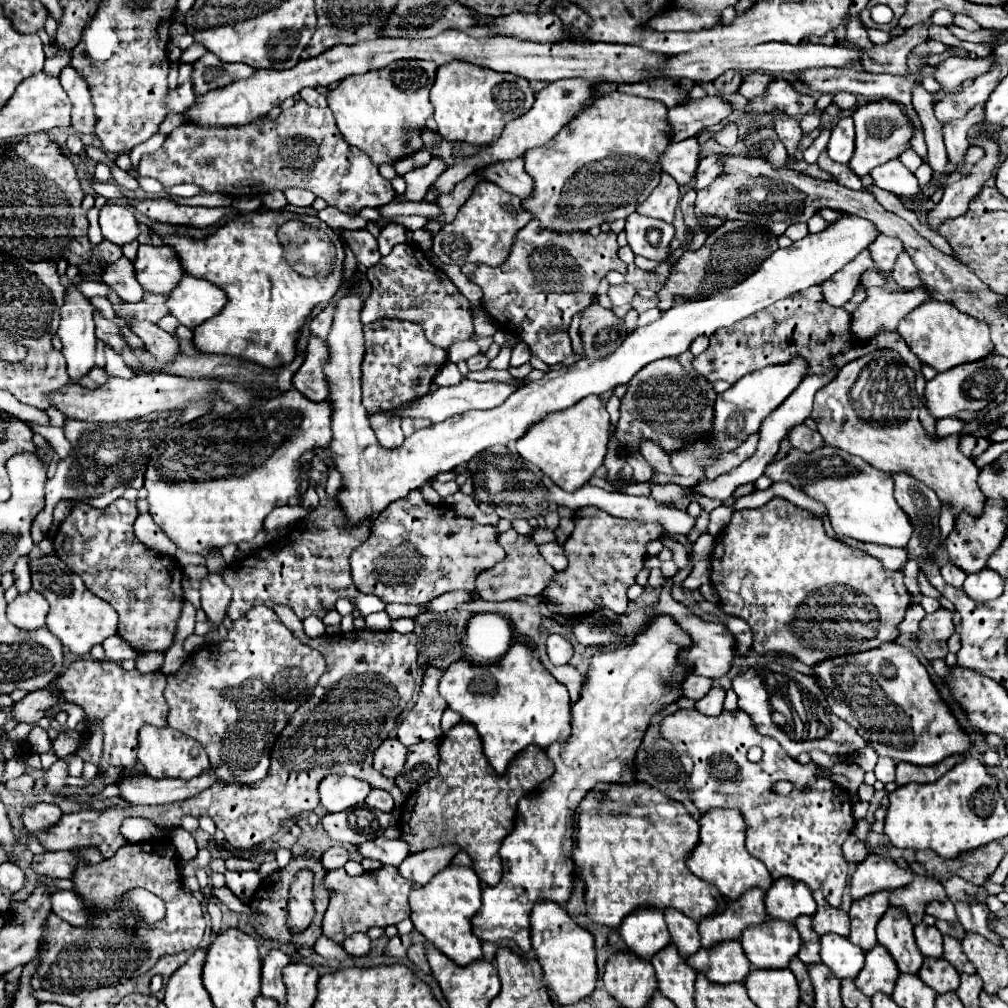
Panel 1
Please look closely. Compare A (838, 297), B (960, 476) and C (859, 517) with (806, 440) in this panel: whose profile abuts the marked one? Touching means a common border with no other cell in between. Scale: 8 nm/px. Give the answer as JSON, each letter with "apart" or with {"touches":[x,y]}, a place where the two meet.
{"A":"apart","B":{"touches":[821,436]},"C":{"touches":[806,451]}}

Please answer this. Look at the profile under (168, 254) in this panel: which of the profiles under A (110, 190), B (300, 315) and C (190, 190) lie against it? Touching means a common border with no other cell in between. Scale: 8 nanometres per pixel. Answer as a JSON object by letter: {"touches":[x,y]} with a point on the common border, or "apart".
{"A":"apart","B":{"touches":[180,260]},"C":"apart"}

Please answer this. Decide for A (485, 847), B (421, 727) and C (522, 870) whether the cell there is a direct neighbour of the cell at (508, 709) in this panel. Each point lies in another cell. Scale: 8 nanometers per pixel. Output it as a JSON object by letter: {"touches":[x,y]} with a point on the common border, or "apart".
{"A":{"touches":[486,755]},"B":{"touches":[439,691]},"C":{"touches":[570,730]}}

